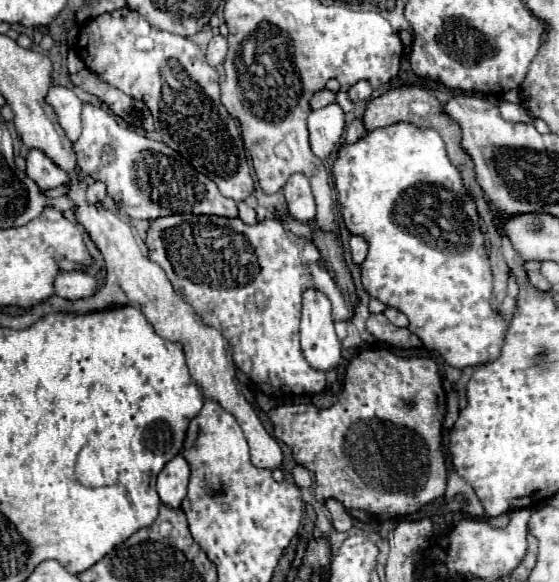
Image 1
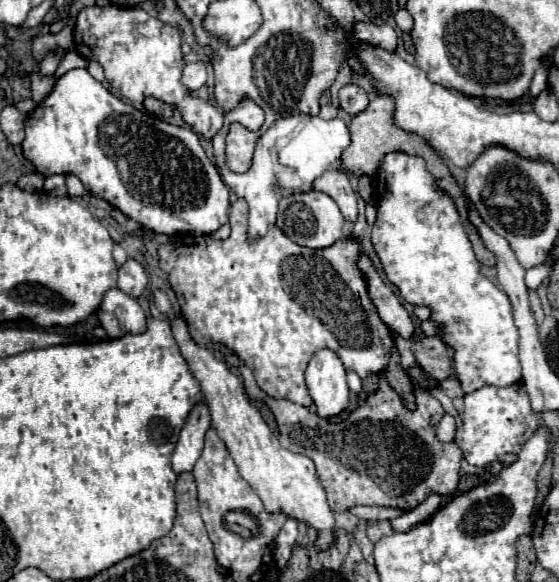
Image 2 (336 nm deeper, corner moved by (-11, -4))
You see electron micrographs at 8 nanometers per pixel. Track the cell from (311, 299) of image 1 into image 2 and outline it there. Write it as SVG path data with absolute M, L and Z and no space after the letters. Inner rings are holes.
M319 349L305 371L309 395L317 407L319 417L339 415L349 403L347 373L339 355L331 349Z

